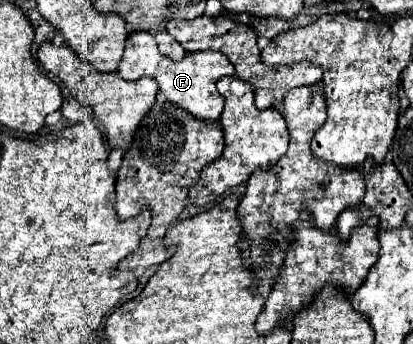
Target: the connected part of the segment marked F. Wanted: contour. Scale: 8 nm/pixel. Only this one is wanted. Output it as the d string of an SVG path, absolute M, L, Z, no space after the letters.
M130 32L124 48L122 62L118 66L118 76L122 76L128 82L140 80L142 76L150 76L158 82L160 94L166 102L176 104L178 108L190 112L194 118L202 122L214 122L220 118L220 112L224 108L224 98L216 90L216 82L224 76L234 76L234 66L230 60L214 50L206 52L192 52L186 54L182 62L172 62L166 56L158 52L158 46L148 32Z

